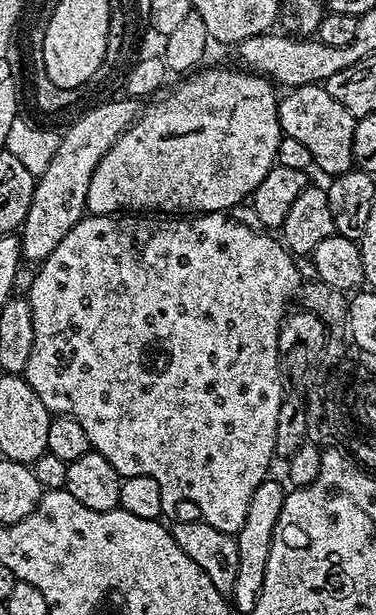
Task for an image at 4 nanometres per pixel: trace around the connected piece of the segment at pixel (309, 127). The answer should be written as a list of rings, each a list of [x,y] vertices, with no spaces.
[[[306,84],[300,88],[290,89],[279,101],[279,128],[284,136],[297,138],[309,150],[312,165],[334,178],[352,171],[353,134],[357,118],[329,94],[326,87],[318,84]]]

